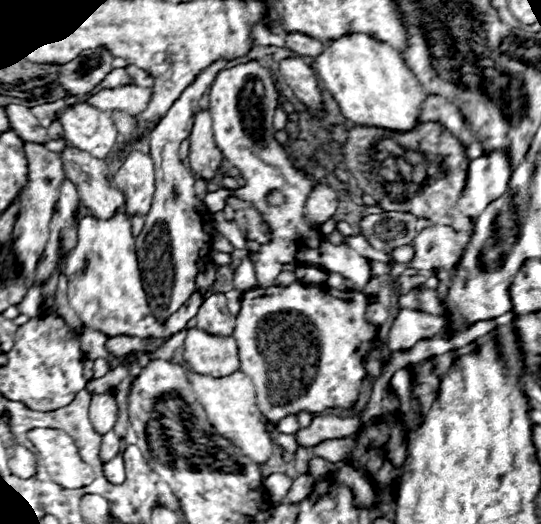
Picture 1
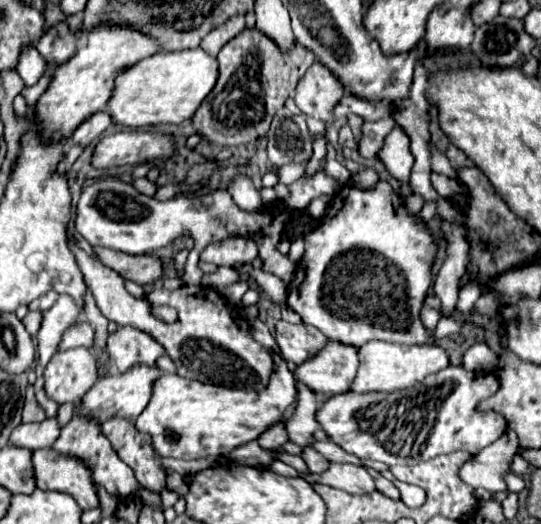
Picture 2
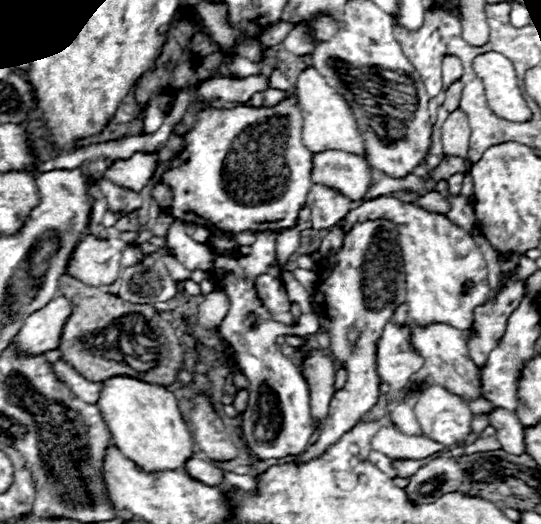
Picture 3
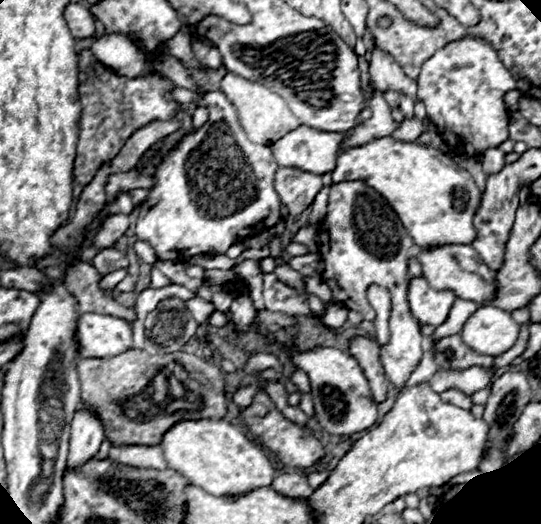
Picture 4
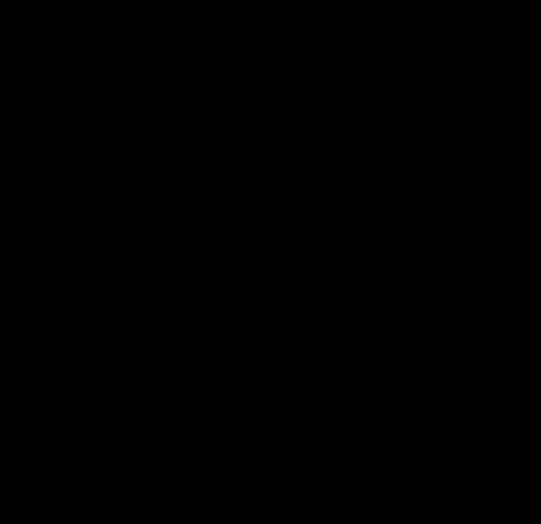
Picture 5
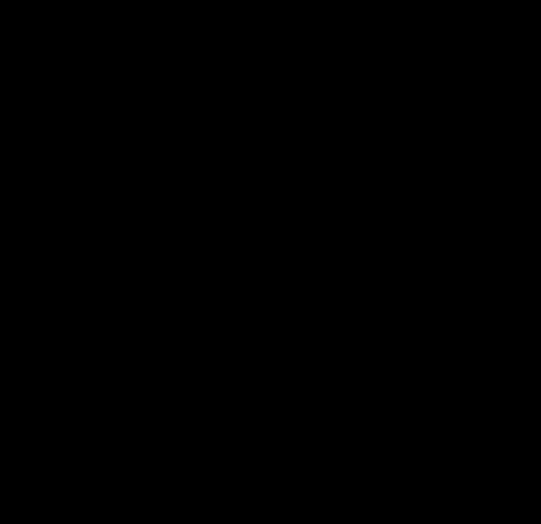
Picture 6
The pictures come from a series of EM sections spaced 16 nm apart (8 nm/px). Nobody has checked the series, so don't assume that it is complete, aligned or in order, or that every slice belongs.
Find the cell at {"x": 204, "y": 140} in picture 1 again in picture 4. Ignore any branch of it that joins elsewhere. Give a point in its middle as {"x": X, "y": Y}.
{"x": 367, "y": 351}

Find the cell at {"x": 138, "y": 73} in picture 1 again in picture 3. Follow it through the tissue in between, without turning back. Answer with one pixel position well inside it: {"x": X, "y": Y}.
{"x": 385, "y": 464}

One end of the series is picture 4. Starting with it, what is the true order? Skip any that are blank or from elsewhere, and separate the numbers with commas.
4, 2, 3, 1

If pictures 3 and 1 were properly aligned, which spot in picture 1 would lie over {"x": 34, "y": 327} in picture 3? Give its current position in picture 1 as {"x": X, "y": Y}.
{"x": 496, "y": 182}

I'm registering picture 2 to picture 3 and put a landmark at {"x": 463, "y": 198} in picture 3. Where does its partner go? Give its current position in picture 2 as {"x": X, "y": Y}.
{"x": 270, "y": 461}

